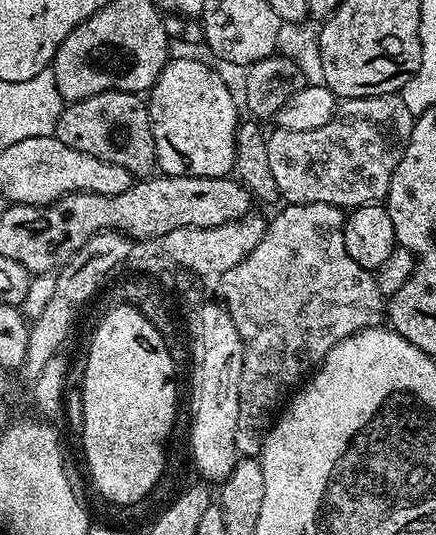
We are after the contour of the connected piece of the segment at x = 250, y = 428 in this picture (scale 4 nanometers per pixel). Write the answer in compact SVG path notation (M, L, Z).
M287 204L282 208L284 210L275 219L267 222L267 230L257 248L253 248L241 264L217 278L218 301L226 306L229 316L233 316L233 324L237 324L243 341L239 415L233 440L236 455L244 458L262 455L263 439L285 399L337 343L362 330L382 327L385 322L385 296L379 290L376 275L361 268L345 248L344 211L333 204Z

